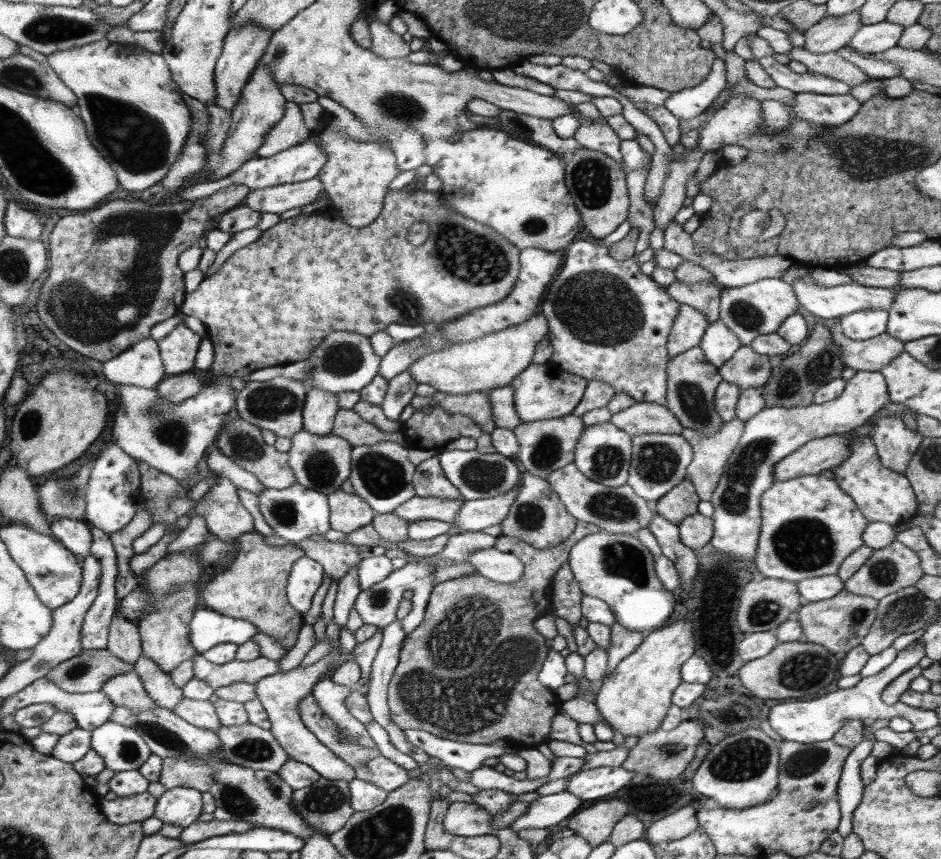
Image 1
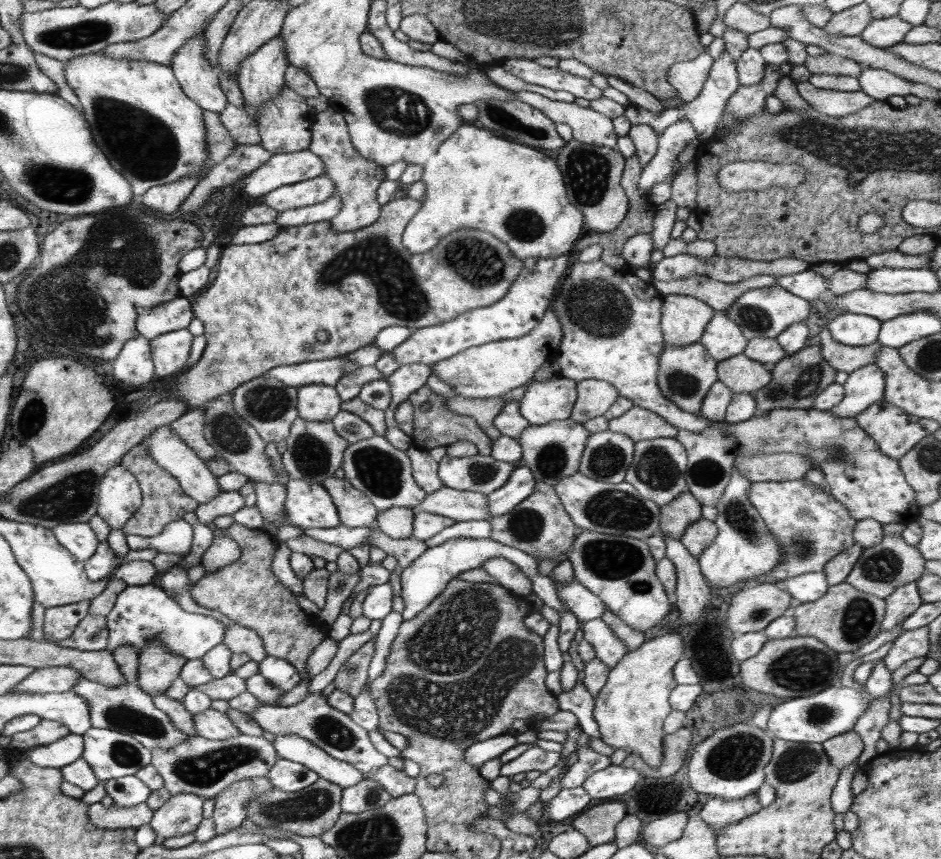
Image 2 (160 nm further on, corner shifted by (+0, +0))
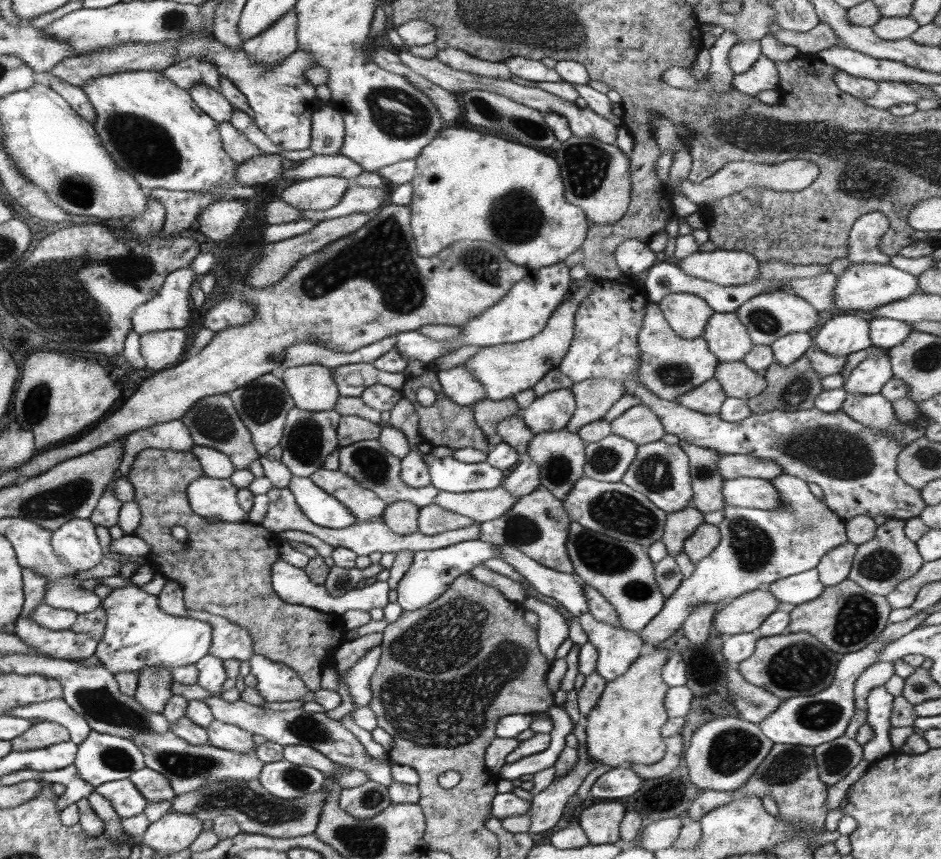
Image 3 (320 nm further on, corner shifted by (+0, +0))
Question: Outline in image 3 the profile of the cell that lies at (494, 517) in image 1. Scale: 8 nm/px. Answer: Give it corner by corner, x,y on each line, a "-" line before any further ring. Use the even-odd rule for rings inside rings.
524,453
518,459
518,466
504,477
504,488
508,489
518,500
530,494
541,485
539,466

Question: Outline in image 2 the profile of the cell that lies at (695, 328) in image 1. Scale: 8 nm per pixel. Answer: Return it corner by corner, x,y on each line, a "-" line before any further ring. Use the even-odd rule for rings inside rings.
670,294
662,304
661,330
668,346
699,343
714,310
692,296

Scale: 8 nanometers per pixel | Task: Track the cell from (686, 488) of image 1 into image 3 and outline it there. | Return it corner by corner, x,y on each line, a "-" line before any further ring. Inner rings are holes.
692,504
667,514
661,541
666,546
668,556
676,557
682,553
684,541
704,522
704,514

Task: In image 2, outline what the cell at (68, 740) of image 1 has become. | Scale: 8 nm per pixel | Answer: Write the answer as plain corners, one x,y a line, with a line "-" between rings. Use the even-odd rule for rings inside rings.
68,733
68,736
40,748
24,751
24,757
34,765
61,769
82,758
84,752
83,737

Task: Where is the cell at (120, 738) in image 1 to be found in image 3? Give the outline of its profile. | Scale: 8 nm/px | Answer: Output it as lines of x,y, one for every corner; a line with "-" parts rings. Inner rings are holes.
91,730
84,742
78,745
75,766
78,769
80,778
96,788
100,784
104,784
104,782
129,778
132,772
141,770
145,767
144,754
140,753
140,749
136,747
130,738

